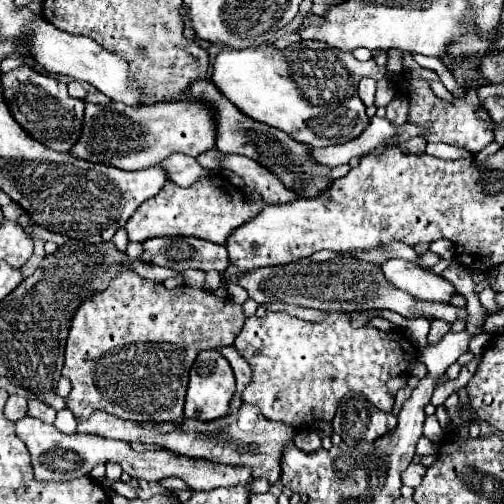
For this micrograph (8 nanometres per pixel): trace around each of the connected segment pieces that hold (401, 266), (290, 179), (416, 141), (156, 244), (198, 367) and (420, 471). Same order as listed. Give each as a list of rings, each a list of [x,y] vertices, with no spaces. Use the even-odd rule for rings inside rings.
[[[387,260],[381,264],[383,274],[393,286],[399,286],[401,290],[407,290],[411,296],[419,300],[431,300],[431,302],[449,302],[451,296],[455,296],[455,288],[449,280],[443,276],[431,274],[429,270],[423,270],[407,260]]]
[[[211,80],[193,82],[191,88],[187,90],[187,94],[183,94],[183,98],[179,98],[179,100],[187,100],[187,98],[199,98],[199,100],[207,100],[211,104],[211,108],[215,112],[215,120],[217,120],[217,150],[221,150],[225,154],[241,154],[241,156],[247,156],[247,158],[259,162],[261,166],[265,166],[267,170],[271,170],[273,174],[277,174],[279,180],[287,188],[303,192],[305,198],[315,198],[317,194],[321,194],[331,184],[331,180],[327,178],[329,168],[315,164],[315,160],[307,152],[305,144],[295,142],[283,130],[277,130],[273,126],[255,122],[253,118],[241,114],[241,110],[235,108],[215,88],[215,84]]]
[[[416,136],[400,144],[400,148],[407,153],[421,154],[425,152],[426,145],[427,141],[423,140],[423,136]]]
[[[151,238],[143,242],[143,254],[139,256],[145,264],[165,266],[173,270],[217,270],[223,272],[229,264],[227,248],[199,238]]]
[[[201,352],[189,372],[189,388],[185,398],[185,416],[187,418],[201,418],[201,420],[215,420],[227,414],[229,400],[235,394],[235,376],[229,362],[217,352]]]
[[[411,464],[403,474],[401,474],[401,480],[405,486],[411,486],[411,488],[417,488],[425,476],[425,466],[423,464]]]

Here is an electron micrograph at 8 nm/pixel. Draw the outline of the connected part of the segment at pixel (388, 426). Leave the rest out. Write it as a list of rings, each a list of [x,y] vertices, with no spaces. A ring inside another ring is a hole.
[[[347,394],[331,422],[333,432],[343,438],[347,446],[361,442],[375,442],[397,426],[395,414],[381,412],[361,394]]]

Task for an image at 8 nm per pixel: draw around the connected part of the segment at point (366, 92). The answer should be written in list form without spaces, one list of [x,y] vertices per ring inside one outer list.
[[[363,78],[363,80],[359,82],[359,98],[361,98],[365,104],[373,104],[373,96],[375,96],[375,80]]]

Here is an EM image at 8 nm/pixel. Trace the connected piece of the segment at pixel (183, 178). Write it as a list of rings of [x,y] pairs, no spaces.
[[[171,154],[171,158],[165,158],[159,162],[159,166],[165,170],[169,182],[177,184],[177,186],[191,186],[195,180],[199,180],[205,174],[217,174],[217,172],[209,172],[203,170],[195,158],[191,156],[183,156],[183,154]]]

